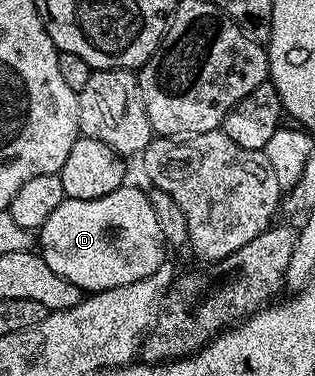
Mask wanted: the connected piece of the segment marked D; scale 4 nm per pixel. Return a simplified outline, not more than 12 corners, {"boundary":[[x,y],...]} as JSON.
{"boundary":[[148,192],[65,198],[38,252],[84,294],[166,260]]}

